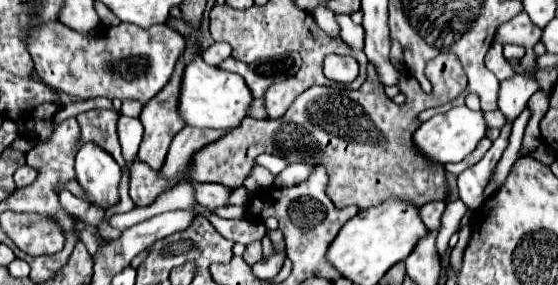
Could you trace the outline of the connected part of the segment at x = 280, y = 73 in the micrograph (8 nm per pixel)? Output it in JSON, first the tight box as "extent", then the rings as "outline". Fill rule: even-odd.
{"extent":[220,58,286,98],"outline":[[[226,58],[222,64],[220,64],[222,70],[228,70],[228,72],[236,72],[240,74],[248,88],[252,90],[254,98],[262,98],[264,92],[268,90],[270,84],[274,82],[280,82],[284,80],[286,76],[286,70],[280,68],[280,64],[276,64],[274,60],[258,60],[254,64],[244,64],[240,60],[234,60],[234,58]]]}

